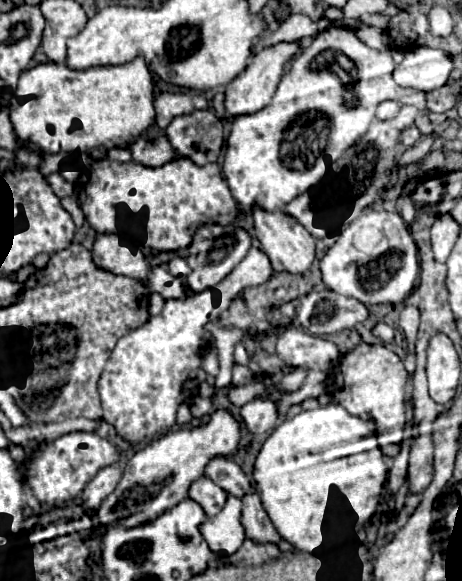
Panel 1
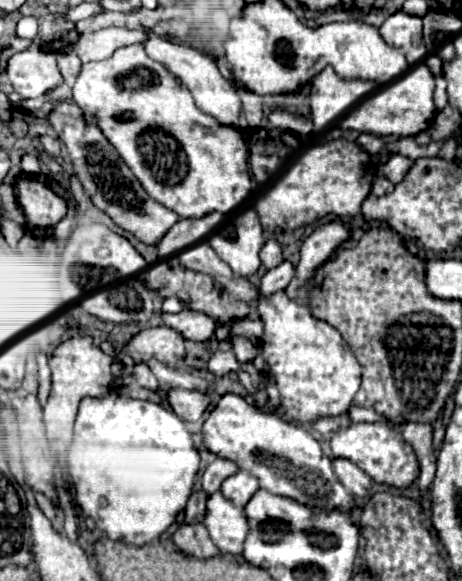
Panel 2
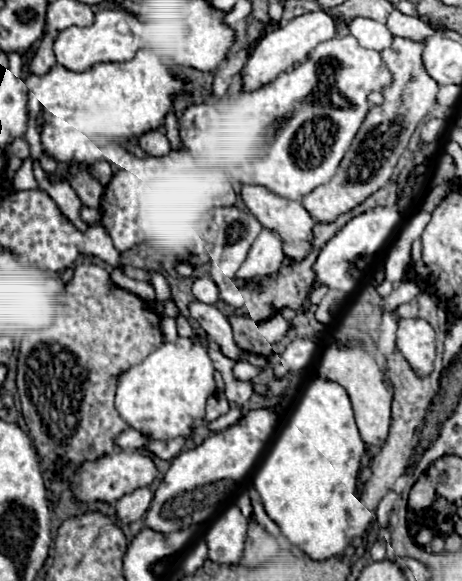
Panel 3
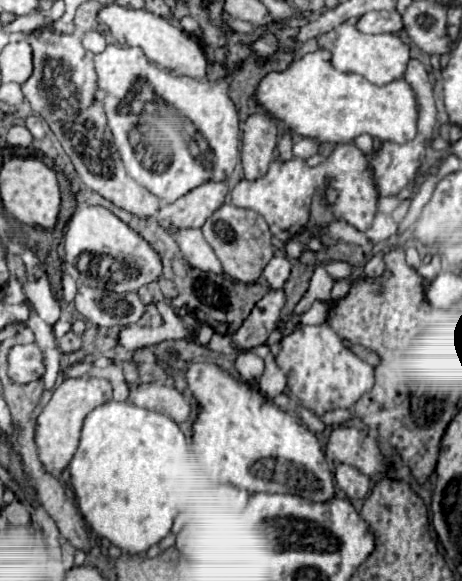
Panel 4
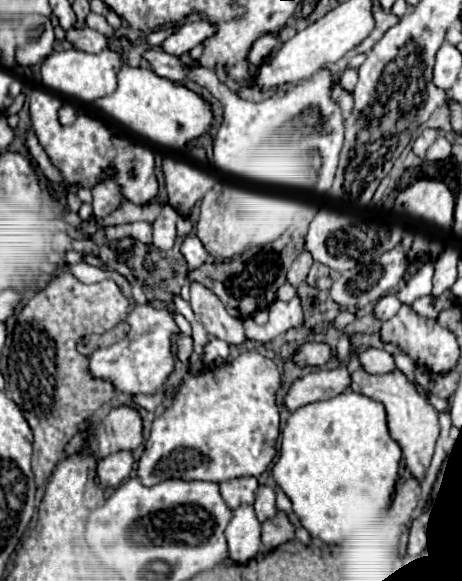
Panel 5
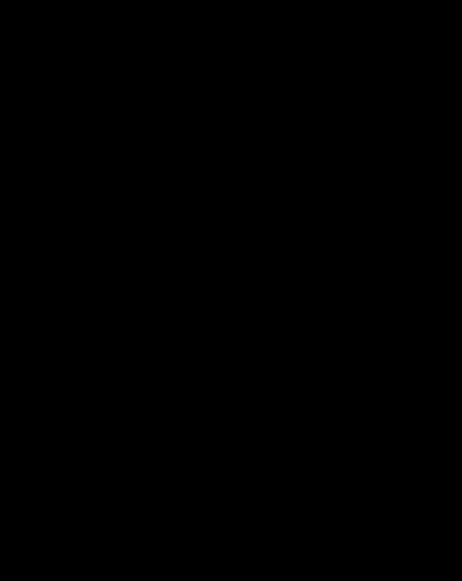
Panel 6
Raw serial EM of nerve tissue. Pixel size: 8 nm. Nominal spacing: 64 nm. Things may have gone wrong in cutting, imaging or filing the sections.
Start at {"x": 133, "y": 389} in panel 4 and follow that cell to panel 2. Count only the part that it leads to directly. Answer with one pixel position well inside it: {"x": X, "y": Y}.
{"x": 188, "y": 404}

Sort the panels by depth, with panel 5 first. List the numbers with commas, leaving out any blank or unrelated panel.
5, 4, 3, 2, 1

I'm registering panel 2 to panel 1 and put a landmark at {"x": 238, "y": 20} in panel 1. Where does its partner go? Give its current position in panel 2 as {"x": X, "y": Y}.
{"x": 231, "y": 32}

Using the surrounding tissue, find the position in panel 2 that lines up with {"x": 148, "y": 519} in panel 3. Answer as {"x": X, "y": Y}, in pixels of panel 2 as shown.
{"x": 336, "y": 490}

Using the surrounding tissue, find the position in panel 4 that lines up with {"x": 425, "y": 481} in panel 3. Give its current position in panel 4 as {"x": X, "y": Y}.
{"x": 13, "y": 500}

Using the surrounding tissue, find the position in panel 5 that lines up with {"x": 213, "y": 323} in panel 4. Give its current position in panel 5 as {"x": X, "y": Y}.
{"x": 253, "y": 310}

